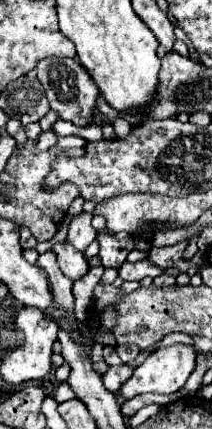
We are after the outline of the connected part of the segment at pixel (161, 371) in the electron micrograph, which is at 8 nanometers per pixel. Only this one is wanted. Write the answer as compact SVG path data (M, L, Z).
M189 345L159 347L139 367L135 367L133 375L121 385L119 397L123 397L127 401L127 399L133 399L141 393L163 393L163 395L175 393L185 385L185 381L189 379L193 369L195 369L195 351L193 351L193 347L189 347Z

